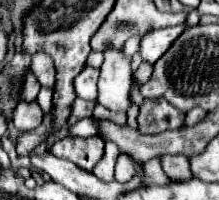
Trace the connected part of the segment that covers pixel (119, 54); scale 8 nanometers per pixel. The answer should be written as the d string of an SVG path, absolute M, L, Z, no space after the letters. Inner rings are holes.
M106 45L98 79L98 103L110 111L128 111L130 77L130 57L122 49Z

